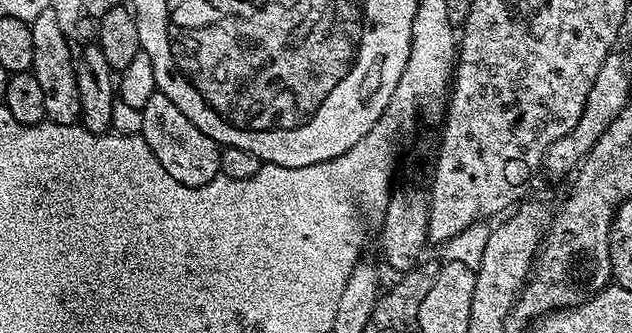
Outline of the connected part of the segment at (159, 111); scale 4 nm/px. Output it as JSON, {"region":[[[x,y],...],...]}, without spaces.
{"region":[[[156,91],[148,98],[148,106],[140,110],[142,129],[140,135],[148,142],[152,154],[164,166],[164,170],[173,172],[181,184],[207,184],[222,170],[220,145],[208,134],[204,134],[184,114],[180,114],[177,105],[172,103],[163,92]]]}

